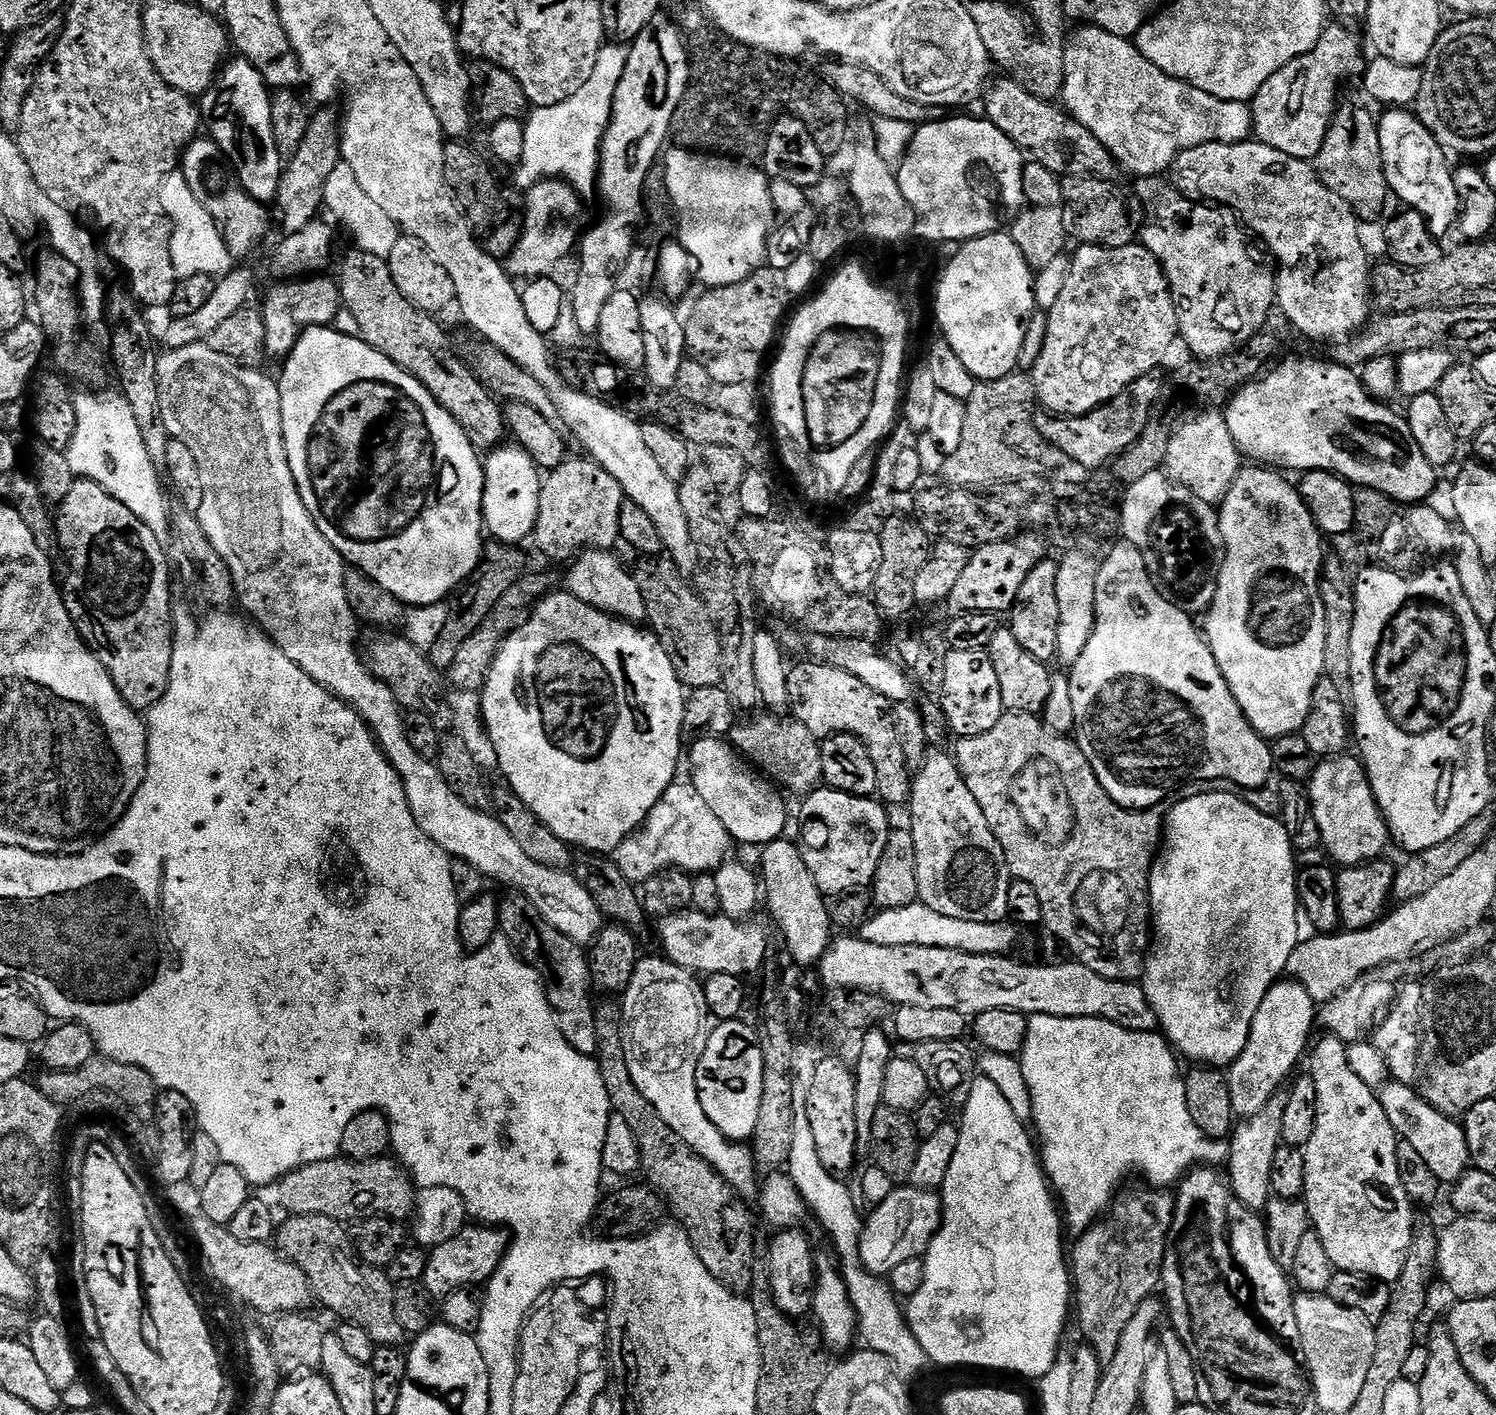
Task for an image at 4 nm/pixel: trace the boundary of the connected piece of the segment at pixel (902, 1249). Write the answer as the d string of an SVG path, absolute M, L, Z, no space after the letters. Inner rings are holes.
M911 1186L893 1187L886 1202L875 1205L864 1220L864 1233L860 1239L862 1266L870 1274L887 1277L898 1266L898 1262L919 1260L927 1252L930 1242L940 1229L940 1219L944 1213L939 1195L930 1188Z

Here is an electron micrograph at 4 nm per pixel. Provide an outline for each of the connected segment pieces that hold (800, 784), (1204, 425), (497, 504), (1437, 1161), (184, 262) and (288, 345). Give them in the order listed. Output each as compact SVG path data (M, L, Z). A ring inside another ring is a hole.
M780 714L760 715L749 715L733 724L730 733L732 747L749 765L755 766L781 789L789 788L792 792L800 792L799 794L813 791L822 780L822 758L818 737L810 734L810 730L806 730L806 726L802 726L794 718L783 720Z
M1218 410L1203 412L1205 413L1181 427L1179 425L1173 431L1162 468L1172 483L1190 490L1202 501L1216 504L1223 499L1229 486L1236 480L1242 467L1242 457L1230 437L1223 413Z
M501 446L495 450L487 453L486 459L483 461L484 465L484 497L482 498L482 511L484 512L484 527L487 535L491 537L495 543L498 544L514 544L517 546L523 545L523 540L527 541L531 537L532 531L536 528L538 522L538 502L540 501L540 486L542 483L541 469L537 468L536 463L530 458L530 454L525 448L519 446Z
M1388 1082L1379 1089L1378 1095L1382 1110L1386 1110L1386 1118L1390 1118L1390 1126L1396 1131L1397 1137L1410 1142L1410 1146L1418 1150L1418 1155L1426 1161L1430 1170L1434 1170L1441 1185L1455 1186L1470 1168L1470 1150L1466 1146L1463 1123L1439 1112L1411 1084Z
M174 171L165 178L162 182L160 197L162 210L168 215L168 220L178 237L178 242L173 243L172 246L172 261L176 267L177 277L180 280L191 276L220 278L231 272L234 261L228 252L224 236L218 230L214 218L210 218L210 214L206 214L198 198L194 198L194 190L190 190L183 171Z
M313 275L311 278L292 279L287 282L276 282L269 290L268 297L262 303L266 338L264 350L269 357L286 358L294 350L300 333L306 328L319 328L331 325L331 322L342 307L340 285L335 279L327 280L327 275Z

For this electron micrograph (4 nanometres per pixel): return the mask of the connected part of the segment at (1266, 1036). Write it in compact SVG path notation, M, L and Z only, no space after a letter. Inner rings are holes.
M1291 978L1273 984L1266 998L1262 998L1258 1014L1254 1014L1246 1048L1226 1072L1232 1111L1237 1117L1257 1116L1279 1093L1276 1091L1285 1087L1286 1081L1297 1071L1295 1068L1300 1055L1302 1060L1309 1051L1313 1039L1312 1027L1315 1029L1317 1024L1318 1005L1310 998L1310 994L1306 994L1302 985Z

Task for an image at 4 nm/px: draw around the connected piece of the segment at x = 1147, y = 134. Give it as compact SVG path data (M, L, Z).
M1080 26L1077 28L1080 29L1078 29L1073 36L1071 33L1071 35L1067 37L1064 46L1064 88L1060 91L1059 99L1061 101L1064 100L1064 104L1062 103L1063 111L1067 112L1073 120L1078 121L1082 126L1086 126L1086 130L1090 130L1090 134L1094 134L1094 138L1098 138L1098 142L1116 159L1117 165L1119 165L1123 171L1125 168L1126 171L1133 172L1133 177L1136 178L1160 176L1171 169L1172 164L1178 158L1178 154L1190 150L1194 146L1202 146L1210 142L1218 142L1219 144L1240 144L1253 135L1252 110L1245 101L1214 98L1210 94L1206 94L1206 90L1198 90L1186 82L1182 82L1178 78L1174 78L1170 74L1158 70L1158 66L1154 66L1154 62L1147 60L1136 48L1135 43L1127 36L1110 34L1105 28L1097 28L1095 26Z

